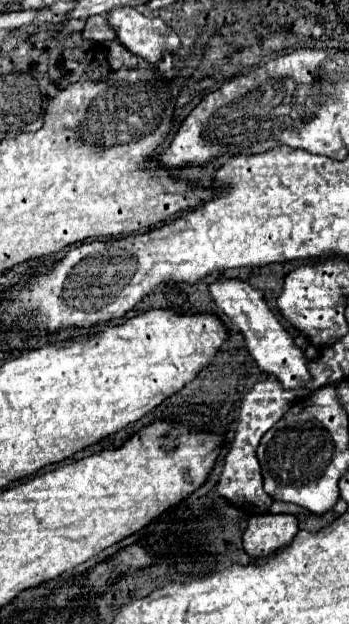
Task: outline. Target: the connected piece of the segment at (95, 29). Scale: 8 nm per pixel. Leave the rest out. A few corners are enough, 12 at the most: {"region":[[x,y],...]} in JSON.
{"region":[[107,16],[87,18],[83,38],[115,40]]}

